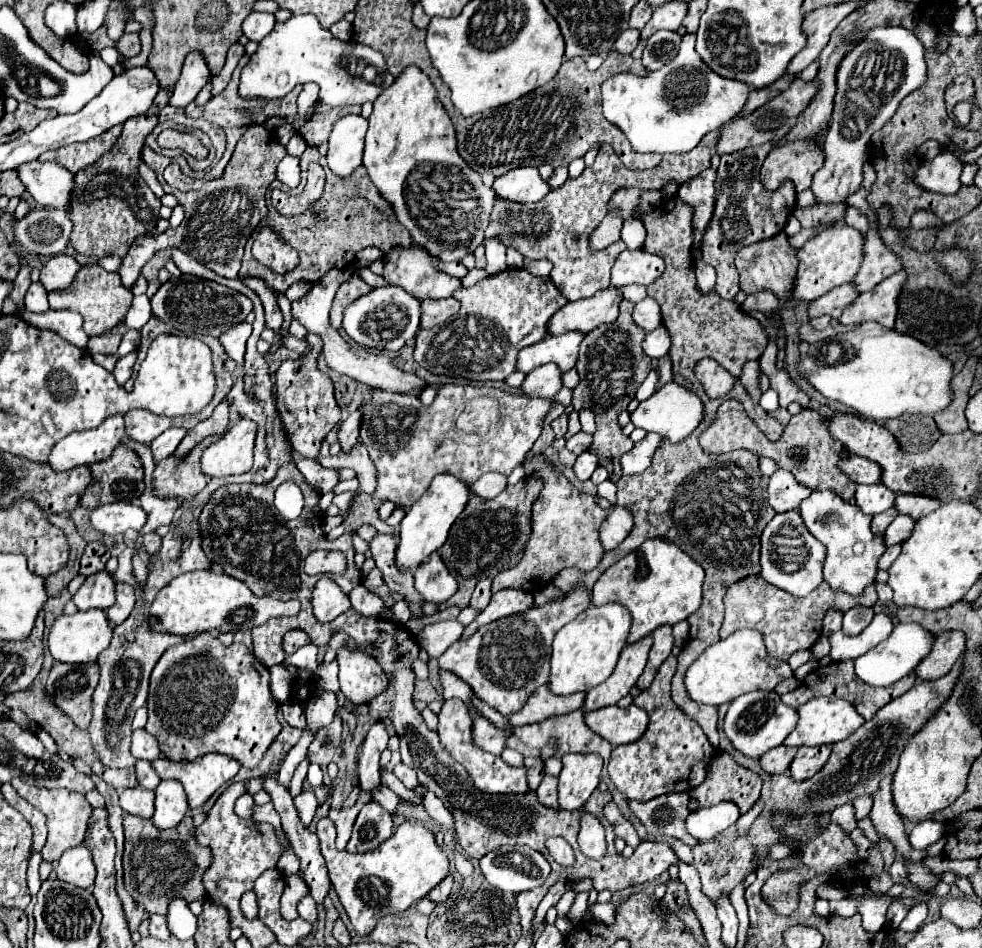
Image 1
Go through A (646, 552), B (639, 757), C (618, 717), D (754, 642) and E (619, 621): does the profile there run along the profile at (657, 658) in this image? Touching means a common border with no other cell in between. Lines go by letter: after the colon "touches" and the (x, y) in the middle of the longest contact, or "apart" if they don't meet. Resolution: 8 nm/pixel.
A: touches (659, 626)
B: touches (656, 671)
C: apart
D: apart
E: apart

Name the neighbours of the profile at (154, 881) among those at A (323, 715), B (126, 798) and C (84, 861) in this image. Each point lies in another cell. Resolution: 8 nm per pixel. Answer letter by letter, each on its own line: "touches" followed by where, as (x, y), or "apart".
A: apart
B: touches (138, 815)
C: apart

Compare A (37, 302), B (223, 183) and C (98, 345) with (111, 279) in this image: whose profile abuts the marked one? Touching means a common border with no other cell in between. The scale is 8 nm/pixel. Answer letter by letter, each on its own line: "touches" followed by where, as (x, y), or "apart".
A: touches (48, 300)
B: touches (122, 283)
C: touches (105, 332)

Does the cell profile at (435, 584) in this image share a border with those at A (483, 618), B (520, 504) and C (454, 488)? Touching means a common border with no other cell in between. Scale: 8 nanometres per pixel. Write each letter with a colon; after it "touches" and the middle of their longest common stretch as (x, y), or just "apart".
A: apart
B: touches (451, 575)
C: touches (425, 560)

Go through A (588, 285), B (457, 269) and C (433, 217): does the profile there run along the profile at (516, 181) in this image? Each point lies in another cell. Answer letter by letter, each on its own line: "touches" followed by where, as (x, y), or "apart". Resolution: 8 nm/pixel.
A: touches (525, 203)
B: apart
C: touches (495, 192)

